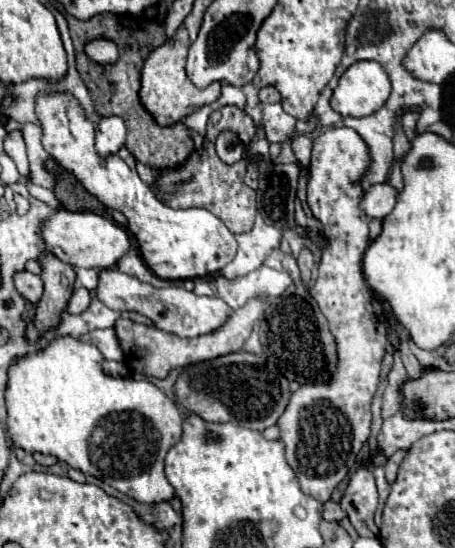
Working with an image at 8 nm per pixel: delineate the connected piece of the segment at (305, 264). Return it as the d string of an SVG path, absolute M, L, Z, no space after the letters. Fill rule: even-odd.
M302 249L300 257L298 257L298 267L300 267L300 273L302 273L302 281L308 283L310 281L310 271L312 271L312 265L314 265L314 257L308 249Z

